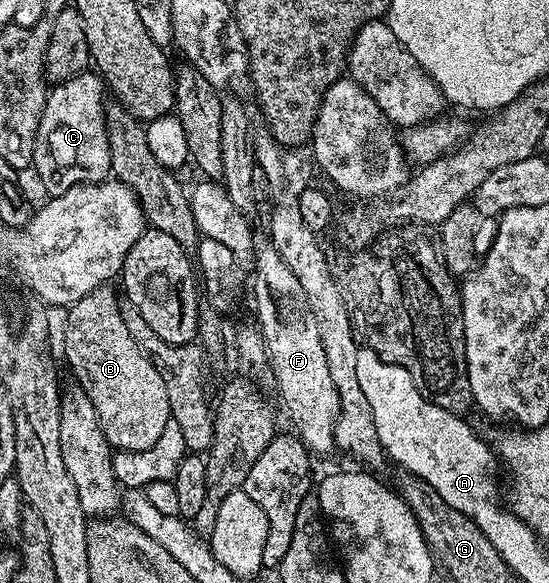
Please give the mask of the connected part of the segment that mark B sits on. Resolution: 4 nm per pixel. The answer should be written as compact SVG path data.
M104 286L85 294L85 298L81 298L76 304L70 305L65 312L67 325L63 328L63 352L67 355L67 364L71 367L72 374L75 375L72 376L74 383L80 384L85 390L89 402L93 402L93 410L97 410L101 430L105 430L105 438L111 443L112 449L120 452L136 452L137 450L149 450L149 446L153 446L153 442L157 442L157 438L161 438L161 433L165 431L165 426L171 421L171 411L169 410L169 394L165 390L165 382L158 370L153 366L151 359L143 355L142 350L139 348L139 343L133 338L133 334L129 334L129 330L121 318L120 303L120 297L115 297L115 292L111 289L111 286Z

